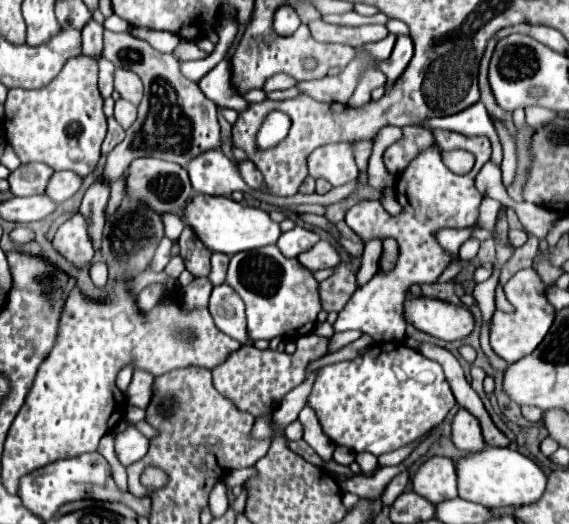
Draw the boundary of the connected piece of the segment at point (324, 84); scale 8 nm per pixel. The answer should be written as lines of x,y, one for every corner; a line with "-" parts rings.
356,57
336,77
322,77
322,79
316,79
316,81
300,81
300,83
296,83
296,87
302,93
306,93
306,95
310,95
318,101
348,103
354,89
356,89
356,81
358,81
358,75
360,75
364,65
366,63
362,63
360,57

